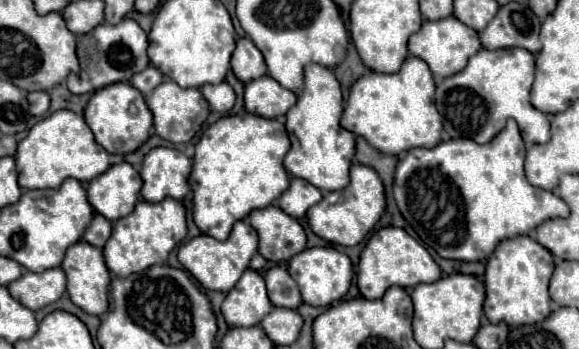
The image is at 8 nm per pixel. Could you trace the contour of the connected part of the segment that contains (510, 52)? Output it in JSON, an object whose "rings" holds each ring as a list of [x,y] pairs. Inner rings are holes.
{"rings":[[[481,48],[465,66],[465,70],[443,78],[437,84],[435,90],[435,104],[437,110],[443,118],[443,128],[451,138],[469,138],[477,144],[489,142],[495,134],[499,134],[505,128],[505,122],[513,118],[519,124],[521,136],[525,142],[535,142],[535,144],[545,144],[551,140],[551,118],[555,114],[545,114],[535,110],[529,102],[529,92],[531,84],[535,78],[535,58],[531,52],[521,50],[521,48],[501,48],[501,50],[485,50]]]}

